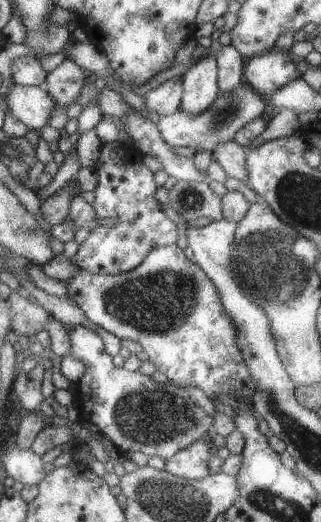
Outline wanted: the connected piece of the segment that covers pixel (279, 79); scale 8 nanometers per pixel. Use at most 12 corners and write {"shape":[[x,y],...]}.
{"shape":[[280,49],[246,60],[243,79],[269,98],[301,77]]}

